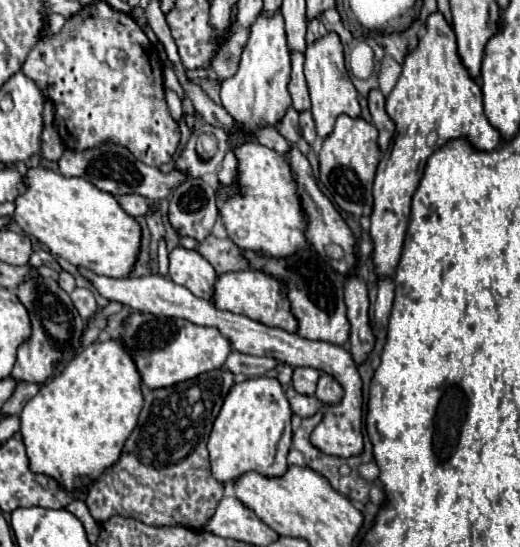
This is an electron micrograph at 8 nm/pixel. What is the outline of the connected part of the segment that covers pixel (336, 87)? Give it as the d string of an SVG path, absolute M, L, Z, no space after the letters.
M328 33L316 43L308 45L306 49L306 61L304 61L304 73L308 81L308 91L312 99L312 117L316 121L316 131L320 139L326 139L334 131L334 123L340 115L360 117L360 101L358 91L350 81L350 75L344 67L344 55L342 55L342 43L336 33Z

